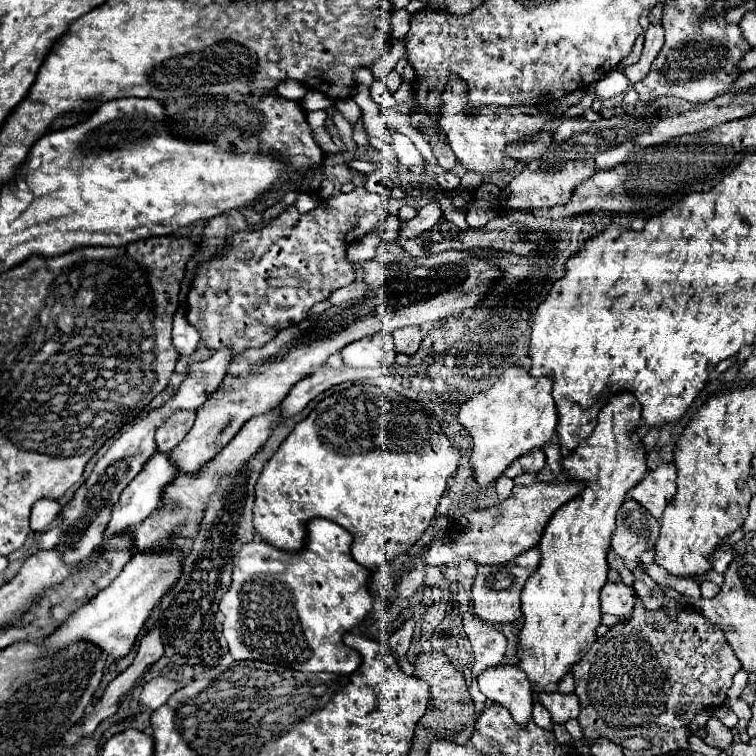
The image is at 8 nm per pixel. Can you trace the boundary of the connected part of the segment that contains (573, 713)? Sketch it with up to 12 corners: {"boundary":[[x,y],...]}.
{"boundary":[[541,693],[537,699],[551,711],[553,723],[579,717],[575,693]]}

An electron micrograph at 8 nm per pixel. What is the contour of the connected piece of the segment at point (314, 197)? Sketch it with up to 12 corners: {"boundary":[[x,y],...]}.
{"boundary":[[302,192],[294,205],[300,213],[308,213],[317,207],[318,194]]}

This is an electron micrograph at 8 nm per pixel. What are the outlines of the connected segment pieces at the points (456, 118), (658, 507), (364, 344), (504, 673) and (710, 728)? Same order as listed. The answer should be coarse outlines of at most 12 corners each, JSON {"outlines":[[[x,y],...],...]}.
{"outlines":[[[449,77],[441,129],[477,175],[513,173],[507,145],[577,105],[587,87],[537,107],[485,107],[467,117],[467,83]],[[663,463],[629,491],[659,521],[675,497],[675,465]],[[381,331],[341,351],[351,367],[395,361],[393,335]],[[517,665],[479,677],[481,693],[509,709],[519,725],[531,719],[533,695]],[[721,721],[707,725],[707,741],[725,751],[733,735]]]}

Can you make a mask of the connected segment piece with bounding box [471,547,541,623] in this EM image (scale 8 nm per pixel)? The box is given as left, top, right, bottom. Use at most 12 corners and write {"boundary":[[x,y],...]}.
{"boundary":[[537,547],[505,565],[479,565],[471,587],[487,623],[521,617],[519,593],[537,569]]}

